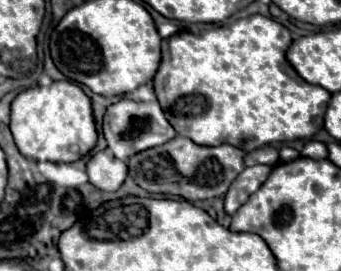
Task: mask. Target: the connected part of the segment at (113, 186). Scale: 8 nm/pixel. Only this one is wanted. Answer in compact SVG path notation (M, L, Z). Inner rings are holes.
M101 151L87 163L89 181L101 191L117 191L127 179L127 165L119 161L111 151Z

